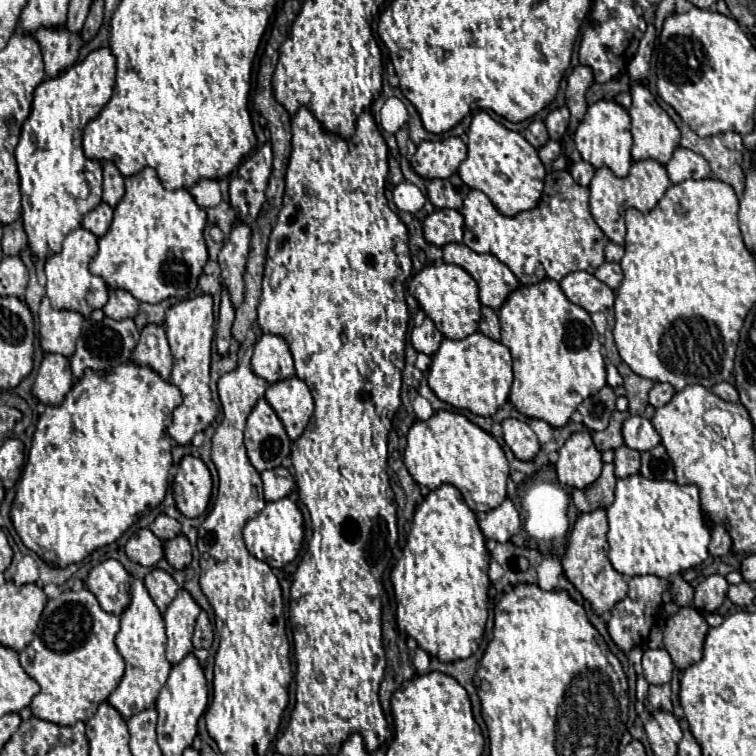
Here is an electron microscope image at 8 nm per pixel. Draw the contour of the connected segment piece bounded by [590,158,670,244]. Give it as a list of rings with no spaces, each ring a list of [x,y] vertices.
[[[642,160],[642,162],[632,162],[630,174],[626,178],[614,176],[614,172],[606,166],[598,168],[592,182],[590,182],[590,212],[596,220],[596,224],[604,230],[604,234],[616,242],[624,244],[626,236],[626,224],[624,224],[624,212],[628,208],[638,208],[642,212],[652,210],[658,200],[664,196],[664,192],[670,186],[670,178],[666,174],[666,166],[660,164],[658,160]]]

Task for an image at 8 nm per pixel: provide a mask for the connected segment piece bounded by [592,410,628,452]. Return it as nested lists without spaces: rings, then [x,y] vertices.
[[[614,410],[612,416],[610,416],[608,428],[602,430],[602,432],[592,432],[594,444],[596,444],[596,448],[598,448],[600,452],[604,452],[604,450],[614,450],[614,448],[618,448],[618,446],[624,444],[624,440],[622,440],[622,430],[620,430],[620,428],[622,428],[622,422],[626,420],[626,416],[628,416],[628,412],[618,412],[618,410]]]

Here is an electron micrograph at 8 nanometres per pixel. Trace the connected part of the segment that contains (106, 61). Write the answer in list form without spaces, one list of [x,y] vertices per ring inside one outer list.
[[[98,48],[90,52],[84,60],[68,66],[54,78],[46,78],[34,90],[32,112],[26,118],[20,134],[20,142],[14,150],[18,172],[20,172],[20,188],[22,188],[22,220],[24,230],[28,234],[28,242],[32,248],[34,260],[42,262],[50,254],[62,248],[62,242],[68,232],[76,230],[82,224],[84,214],[94,210],[102,200],[102,164],[98,160],[86,158],[82,150],[82,132],[86,124],[98,116],[98,112],[106,106],[112,96],[114,88],[114,74],[116,74],[116,58],[112,50]]]

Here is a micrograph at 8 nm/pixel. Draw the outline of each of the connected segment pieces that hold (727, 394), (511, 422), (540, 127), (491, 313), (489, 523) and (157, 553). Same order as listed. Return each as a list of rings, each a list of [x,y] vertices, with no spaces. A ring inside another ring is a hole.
[[[720,382],[718,386],[714,386],[714,388],[712,388],[712,392],[714,392],[716,396],[720,396],[722,400],[738,402],[738,390],[736,390],[732,384],[728,384],[728,382]]]
[[[506,418],[502,422],[502,432],[504,432],[502,436],[504,442],[512,448],[512,452],[520,460],[530,460],[540,450],[538,436],[532,432],[532,428],[526,422],[518,418]]]
[[[534,120],[522,134],[536,150],[548,142],[548,132],[546,132],[546,126],[542,120]]]
[[[482,306],[480,332],[490,336],[492,340],[500,340],[500,320],[498,320],[498,312],[496,310],[492,310],[488,306]]]
[[[506,498],[498,508],[478,514],[478,524],[486,538],[496,542],[508,542],[514,534],[520,532],[520,514],[514,508],[512,500]]]
[[[140,528],[126,544],[126,554],[132,562],[154,568],[158,560],[164,558],[162,542],[148,528]]]

